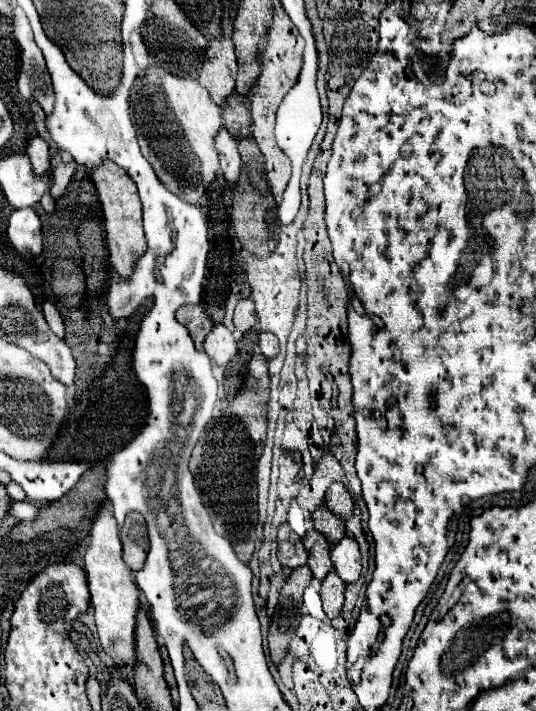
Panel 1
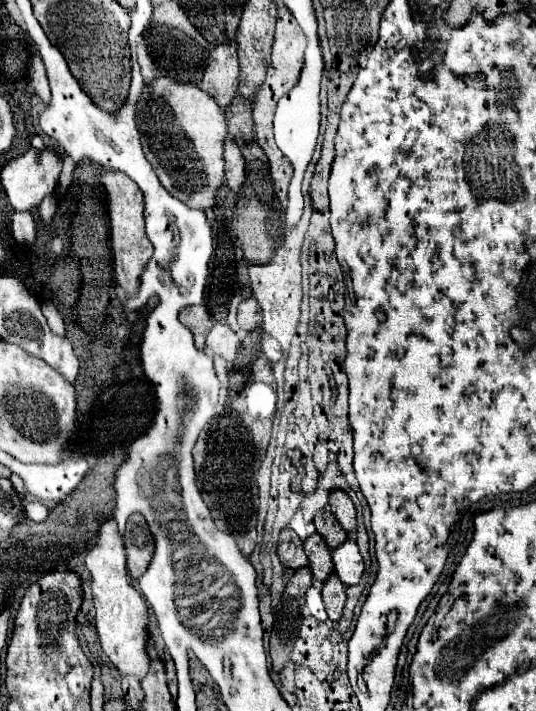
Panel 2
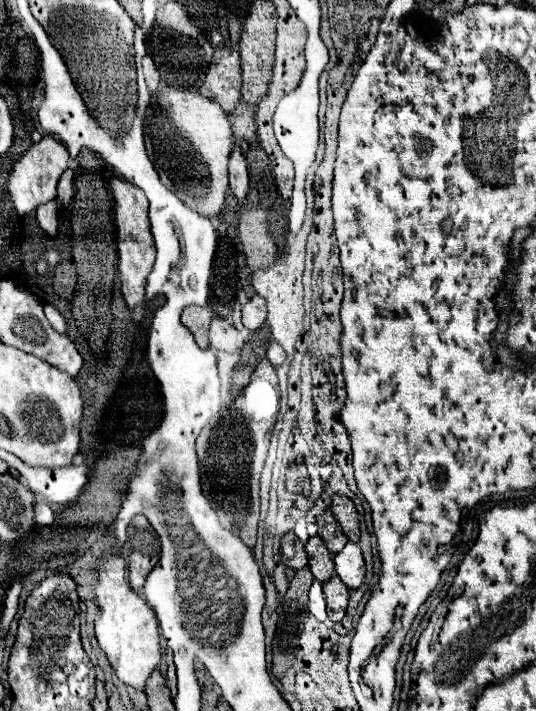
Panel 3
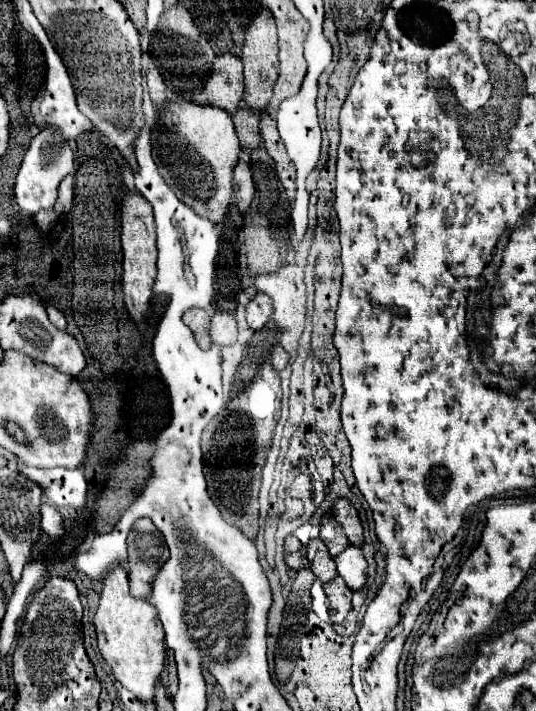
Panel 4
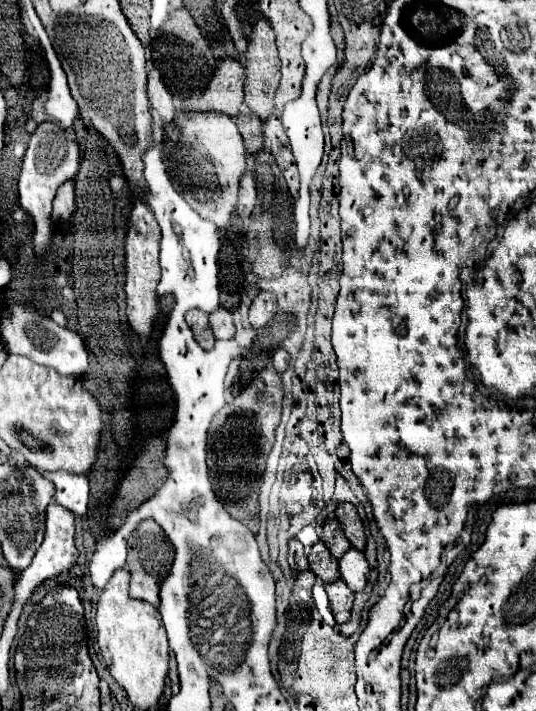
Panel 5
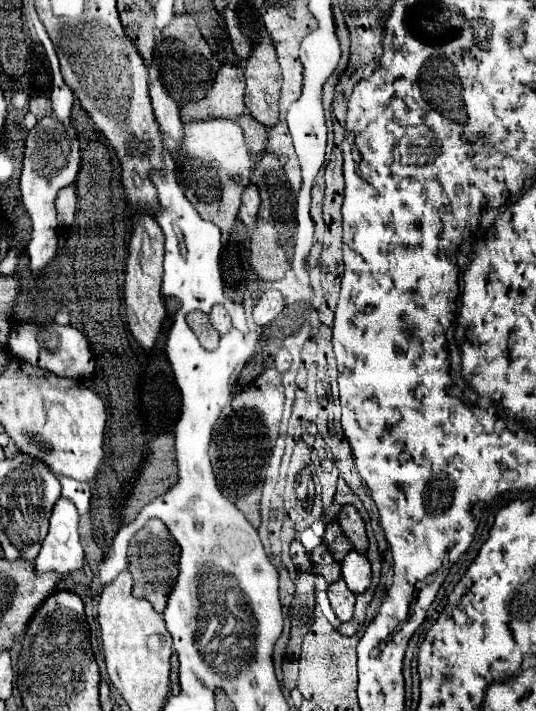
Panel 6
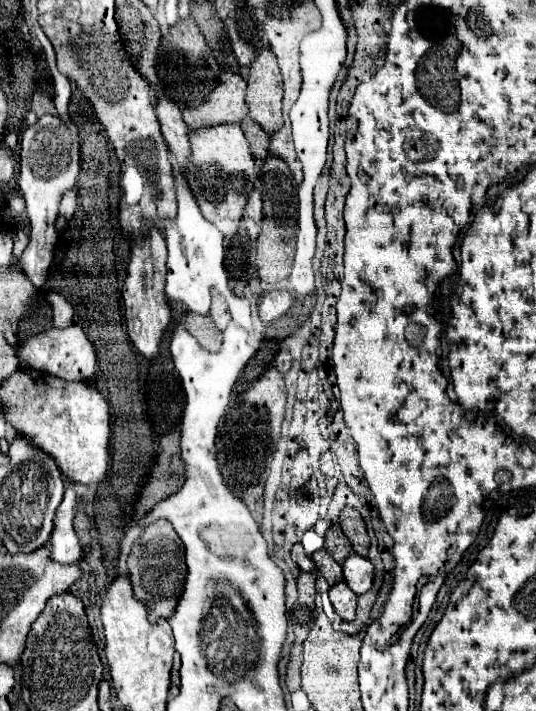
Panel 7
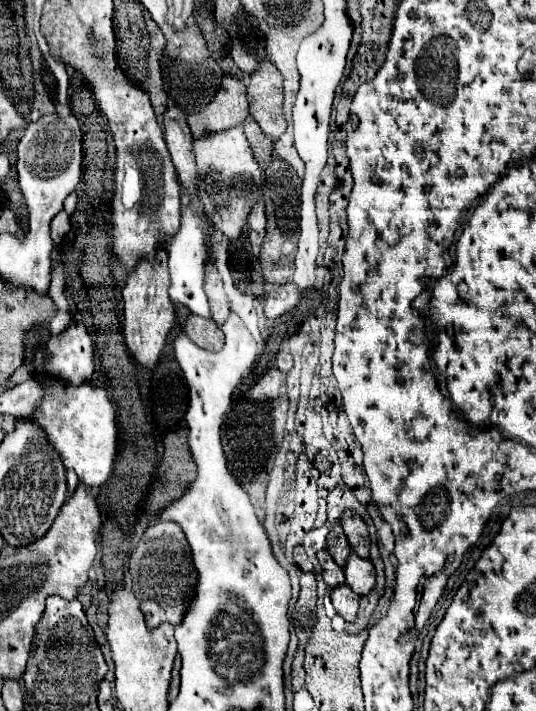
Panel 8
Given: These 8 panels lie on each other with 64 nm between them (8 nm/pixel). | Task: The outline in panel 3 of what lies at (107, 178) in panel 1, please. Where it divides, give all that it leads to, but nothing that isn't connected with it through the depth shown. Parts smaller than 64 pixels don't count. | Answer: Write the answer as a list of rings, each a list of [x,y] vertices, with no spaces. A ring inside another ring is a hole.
[[[120,178],[112,180],[112,192],[116,200],[116,236],[118,236],[118,254],[120,254],[120,280],[122,280],[122,294],[128,308],[136,308],[144,302],[146,296],[146,280],[154,268],[156,248],[154,238],[150,232],[150,218],[148,218],[148,200],[140,188],[128,184]]]

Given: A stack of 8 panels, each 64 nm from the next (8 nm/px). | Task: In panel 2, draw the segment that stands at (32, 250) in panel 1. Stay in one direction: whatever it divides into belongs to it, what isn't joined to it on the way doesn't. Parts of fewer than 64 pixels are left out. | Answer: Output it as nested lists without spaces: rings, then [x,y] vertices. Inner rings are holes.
[[[16,212],[12,216],[12,236],[20,244],[32,244],[36,238],[36,224],[30,212]]]

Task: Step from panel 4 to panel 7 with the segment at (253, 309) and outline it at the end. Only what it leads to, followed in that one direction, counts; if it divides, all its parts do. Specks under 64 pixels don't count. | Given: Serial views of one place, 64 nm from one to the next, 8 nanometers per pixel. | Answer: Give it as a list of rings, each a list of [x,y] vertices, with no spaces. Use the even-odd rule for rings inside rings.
[[[270,290],[264,294],[264,302],[260,304],[260,318],[268,324],[278,320],[294,306],[296,298],[288,290]]]

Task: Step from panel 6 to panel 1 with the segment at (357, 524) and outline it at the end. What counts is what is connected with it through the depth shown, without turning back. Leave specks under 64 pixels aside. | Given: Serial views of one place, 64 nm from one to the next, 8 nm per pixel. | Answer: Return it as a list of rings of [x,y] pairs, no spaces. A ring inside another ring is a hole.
[[[334,482],[334,484],[328,488],[324,502],[326,502],[326,506],[328,506],[336,516],[340,516],[342,520],[352,518],[352,514],[354,514],[354,502],[352,502],[350,492],[344,488],[344,484]]]

